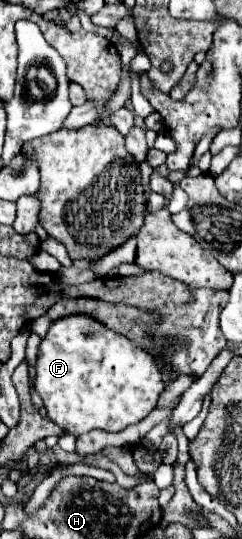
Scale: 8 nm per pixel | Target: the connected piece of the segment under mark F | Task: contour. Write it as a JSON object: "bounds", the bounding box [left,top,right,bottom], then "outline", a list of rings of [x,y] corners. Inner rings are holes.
{"bounds":[34,314,164,438],"outline":[[[70,314],[68,318],[58,318],[52,322],[46,338],[42,340],[38,348],[34,386],[44,400],[50,420],[78,438],[94,428],[120,432],[130,424],[138,424],[156,406],[158,396],[164,390],[164,380],[150,352],[136,346],[124,334],[118,334],[106,328],[102,322],[96,322],[96,318],[88,318],[88,314]]]}

